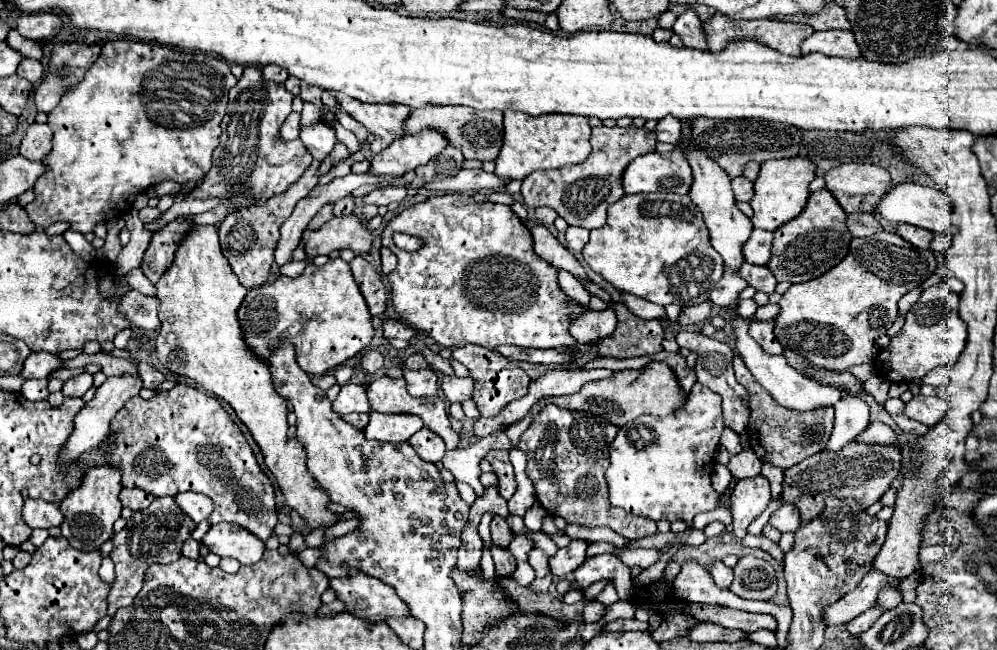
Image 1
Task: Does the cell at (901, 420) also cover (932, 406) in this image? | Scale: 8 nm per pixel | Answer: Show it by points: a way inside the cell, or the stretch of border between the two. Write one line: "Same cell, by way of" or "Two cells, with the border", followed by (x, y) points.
Two cells, with the border (903, 414), (906, 415), (906, 417), (909, 417), (914, 421), (920, 422), (921, 424), (924, 424), (927, 428), (929, 428)

